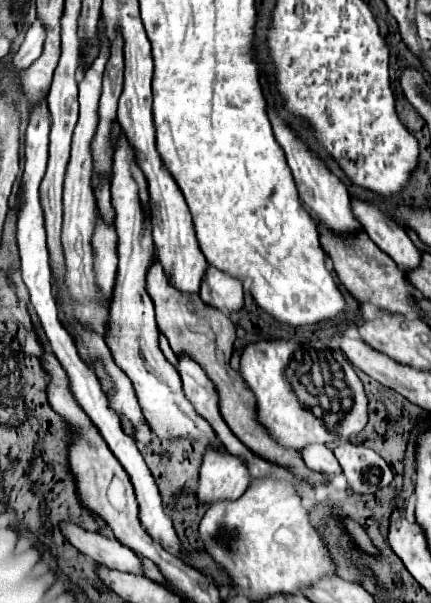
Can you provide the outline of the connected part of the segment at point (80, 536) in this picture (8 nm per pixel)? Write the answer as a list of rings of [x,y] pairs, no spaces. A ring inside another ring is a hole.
[[[60,525],[66,539],[84,555],[92,557],[98,565],[116,569],[116,571],[126,571],[126,573],[136,573],[144,575],[144,563],[142,559],[128,547],[124,547],[120,541],[110,539],[100,533],[90,533],[80,529],[78,525]]]

